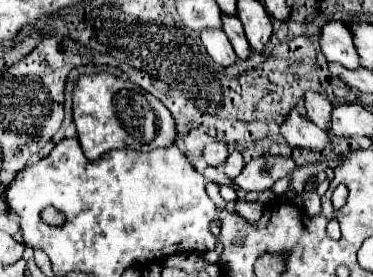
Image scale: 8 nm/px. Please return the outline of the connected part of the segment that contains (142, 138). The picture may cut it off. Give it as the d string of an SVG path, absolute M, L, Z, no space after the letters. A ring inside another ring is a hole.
M111 73L81 75L73 89L73 123L79 133L79 143L87 159L95 161L111 149L131 147L151 151L167 147L175 141L175 121L169 109L139 85L115 77Z

